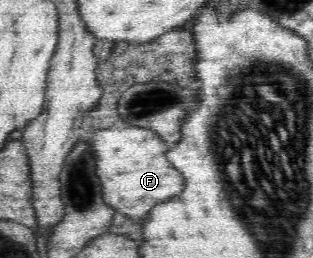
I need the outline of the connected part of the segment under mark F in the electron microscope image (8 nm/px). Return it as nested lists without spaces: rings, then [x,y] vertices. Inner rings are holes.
[[[111,126],[83,135],[81,139],[85,139],[94,152],[95,171],[100,179],[103,199],[116,213],[130,218],[144,216],[158,202],[166,202],[184,190],[182,174],[172,168],[164,156],[168,146],[149,128]]]

